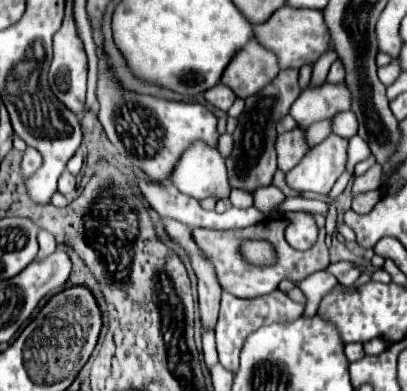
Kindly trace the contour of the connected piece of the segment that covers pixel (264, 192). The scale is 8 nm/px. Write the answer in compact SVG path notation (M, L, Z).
M273 184L261 186L261 188L257 188L257 190L253 192L253 196L255 196L255 208L259 208L265 216L271 216L271 214L281 216L279 212L275 212L275 206L281 204L283 198L285 198L279 188L275 188Z

